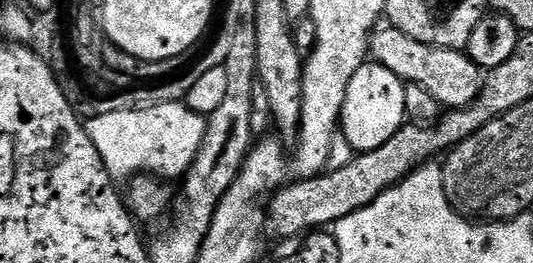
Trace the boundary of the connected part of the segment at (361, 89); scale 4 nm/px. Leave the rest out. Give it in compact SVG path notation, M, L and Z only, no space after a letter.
M366 64L354 72L354 80L350 80L350 88L346 92L342 115L342 138L344 134L345 140L353 146L353 151L376 150L405 125L404 88L405 83L394 76L394 72L375 64Z

